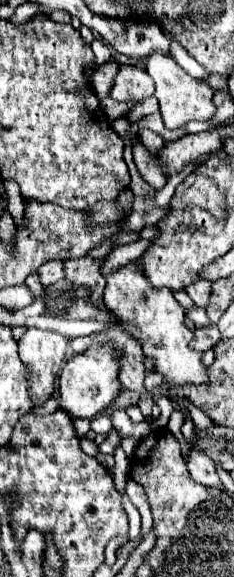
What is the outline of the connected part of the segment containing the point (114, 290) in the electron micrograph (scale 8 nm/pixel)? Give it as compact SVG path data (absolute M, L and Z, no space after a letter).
M137 261L113 271L115 273L105 275L105 305L117 315L127 331L133 331L135 339L143 345L145 355L155 359L157 373L165 375L171 385L207 381L207 367L201 363L201 353L189 347L193 333L185 327L185 309L177 303L173 293L169 289L153 289L153 285L145 281L145 273L137 269Z

